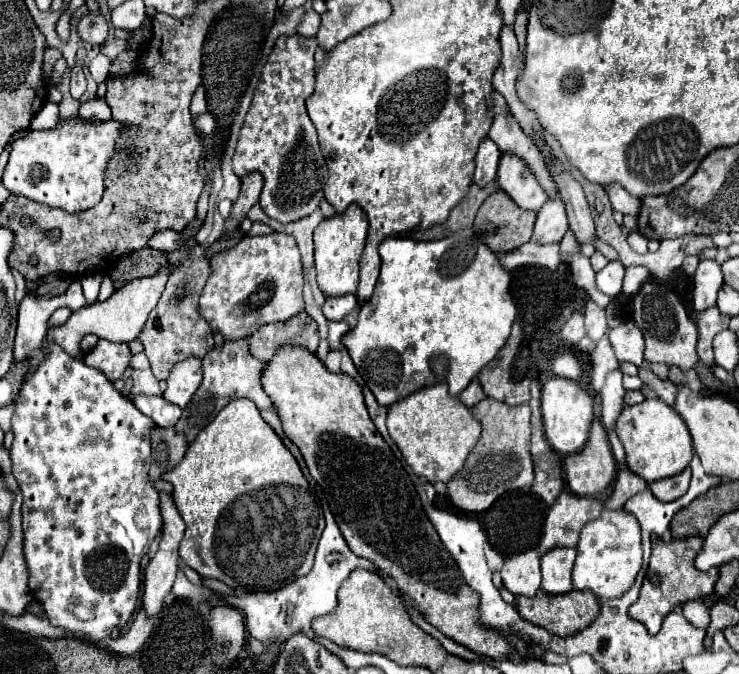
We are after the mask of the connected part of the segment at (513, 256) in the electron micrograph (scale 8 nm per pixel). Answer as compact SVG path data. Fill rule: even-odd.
M534 240L526 242L524 246L508 252L508 254L498 254L498 262L504 264L508 272L520 266L542 266L548 270L556 270L560 264L558 256L558 244L536 244Z

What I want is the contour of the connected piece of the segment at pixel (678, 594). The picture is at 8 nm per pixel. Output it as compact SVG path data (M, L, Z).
M652 538L652 558L648 572L644 576L644 584L640 590L640 598L634 606L630 606L628 616L642 622L648 628L648 634L656 634L662 628L664 618L680 604L686 604L690 600L700 600L712 594L714 584L718 580L718 568L712 568L708 572L700 572L694 566L694 558L702 550L700 538L684 538L684 540L672 540L664 542L662 538Z

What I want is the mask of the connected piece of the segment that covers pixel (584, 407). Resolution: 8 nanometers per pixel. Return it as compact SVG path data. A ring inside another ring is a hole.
M550 378L542 386L542 420L544 420L544 432L552 448L556 448L562 454L572 454L582 449L588 440L590 424L594 418L594 406L592 396L584 386L578 382L566 380L566 378Z

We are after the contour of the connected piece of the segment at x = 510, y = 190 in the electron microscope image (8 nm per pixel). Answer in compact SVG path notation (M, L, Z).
M502 154L500 158L500 188L524 210L538 212L548 200L528 166L510 154Z

